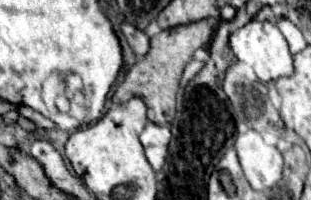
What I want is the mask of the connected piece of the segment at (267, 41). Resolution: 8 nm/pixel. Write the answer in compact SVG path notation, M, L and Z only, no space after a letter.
M252 19L250 23L246 23L244 27L240 27L238 31L234 31L230 35L230 47L232 47L236 61L250 65L254 69L256 77L264 83L276 81L278 77L284 77L284 75L292 75L292 71L294 71L292 69L292 55L288 51L288 43L286 43L284 35L280 33L280 29L270 21Z

